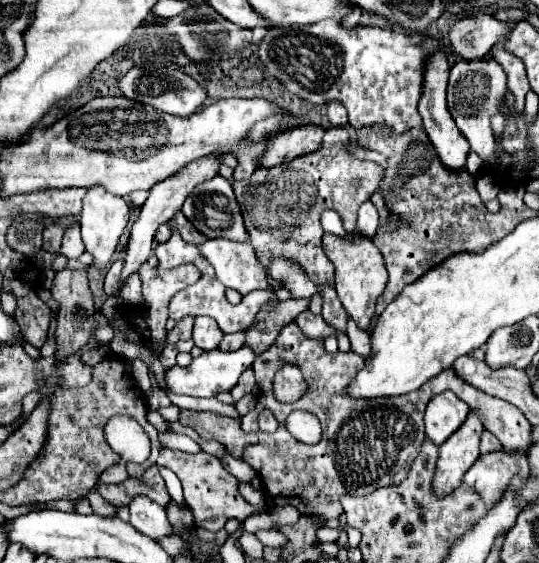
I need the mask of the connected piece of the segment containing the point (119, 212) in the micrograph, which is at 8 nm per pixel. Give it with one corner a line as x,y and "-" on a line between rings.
92,186
84,200
82,200
82,214
80,214
80,224
82,224
82,240
86,244
86,252
94,256
94,266
96,270
104,272
106,266
112,262
112,256
116,252
118,240
128,224
130,218
130,204
126,198
110,194
102,186

